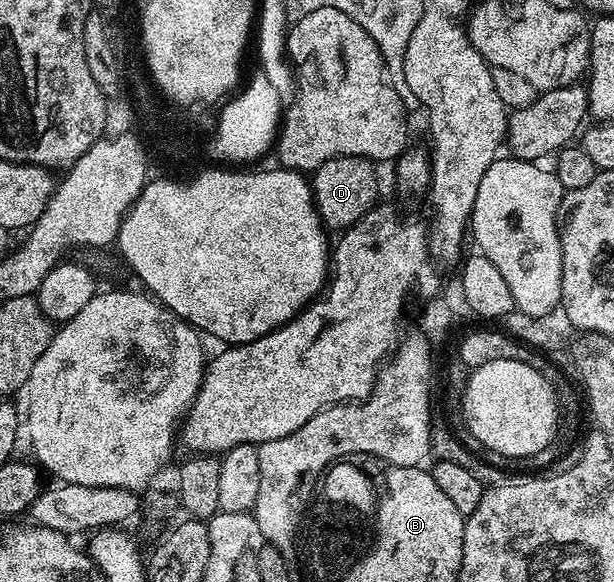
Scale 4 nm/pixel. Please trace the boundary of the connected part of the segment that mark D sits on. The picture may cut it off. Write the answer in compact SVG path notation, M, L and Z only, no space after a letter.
M338 155L325 165L321 165L310 176L311 193L315 197L315 208L319 211L319 219L323 222L324 228L331 233L342 233L352 227L359 219L364 219L376 206L379 195L379 175L375 172L376 164L362 155Z

